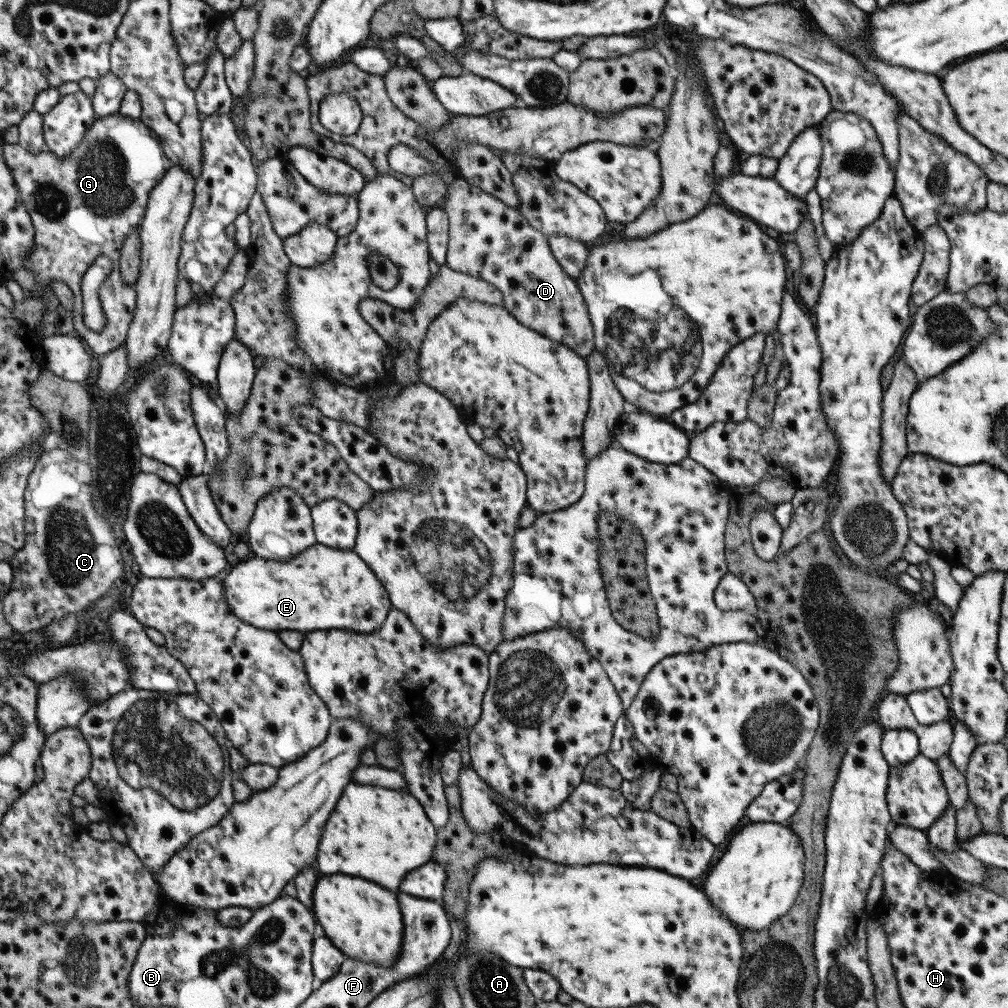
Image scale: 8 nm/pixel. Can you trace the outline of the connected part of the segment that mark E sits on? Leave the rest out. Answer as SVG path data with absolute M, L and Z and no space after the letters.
M317 542L307 547L307 549L299 551L299 553L287 561L275 561L250 555L243 560L233 562L222 576L223 598L225 598L225 604L227 604L228 610L233 612L233 616L239 618L239 620L243 620L243 622L247 622L249 626L261 628L260 630L273 631L275 634L285 630L297 630L297 632L303 630L303 632L309 632L309 630L330 630L329 628L337 628L336 630L339 631L350 631L361 635L369 635L378 630L377 628L383 624L385 616L387 616L387 613L392 608L388 594L383 586L381 586L381 582L377 580L373 571L351 549L329 548Z

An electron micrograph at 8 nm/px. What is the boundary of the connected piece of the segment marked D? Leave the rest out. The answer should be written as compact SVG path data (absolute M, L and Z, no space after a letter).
M403 144L391 147L386 154L391 170L411 178L437 173L445 185L447 196L441 203L448 218L448 242L445 266L485 280L503 294L503 307L519 324L561 343L581 357L591 354L593 326L587 306L575 281L559 266L546 236L531 227L527 219L487 192L471 188L456 172L441 172L422 158L422 153Z

